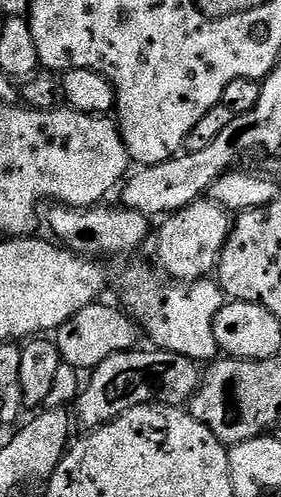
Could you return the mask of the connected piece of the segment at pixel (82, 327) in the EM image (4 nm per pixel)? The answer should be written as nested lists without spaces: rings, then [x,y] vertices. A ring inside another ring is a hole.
[[[97,301],[86,305],[86,309],[74,313],[70,321],[63,323],[54,332],[54,342],[61,360],[84,373],[91,372],[93,367],[102,365],[106,357],[114,357],[123,351],[133,350],[139,344],[136,342],[142,339],[140,328],[127,310],[119,306],[111,307],[104,302]]]

